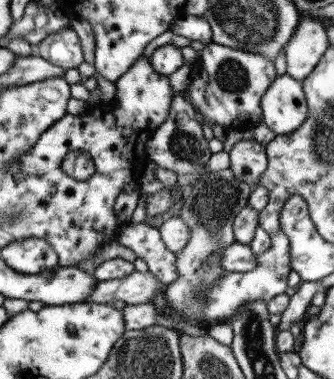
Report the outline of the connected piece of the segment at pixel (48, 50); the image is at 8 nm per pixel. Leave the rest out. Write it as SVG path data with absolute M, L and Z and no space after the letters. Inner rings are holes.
M71 27L49 34L38 45L43 59L66 71L78 69L84 61L80 39Z

